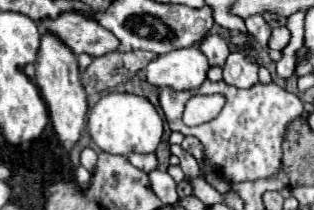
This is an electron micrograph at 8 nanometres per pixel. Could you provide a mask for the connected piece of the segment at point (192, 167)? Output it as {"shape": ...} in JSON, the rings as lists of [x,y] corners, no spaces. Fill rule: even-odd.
{"shape":[[[172,145],[170,151],[172,151],[172,155],[176,155],[180,159],[180,167],[182,167],[182,171],[184,171],[184,175],[186,175],[188,181],[194,181],[196,177],[200,177],[202,171],[200,171],[196,159],[188,151],[184,151],[180,145]]]}

